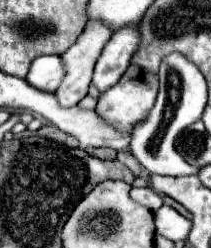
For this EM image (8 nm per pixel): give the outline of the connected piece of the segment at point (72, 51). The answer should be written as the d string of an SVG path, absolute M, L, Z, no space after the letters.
M89 22L77 42L61 56L63 62L67 62L67 74L55 92L61 106L75 106L87 96L95 62L111 36L113 30L103 22Z

